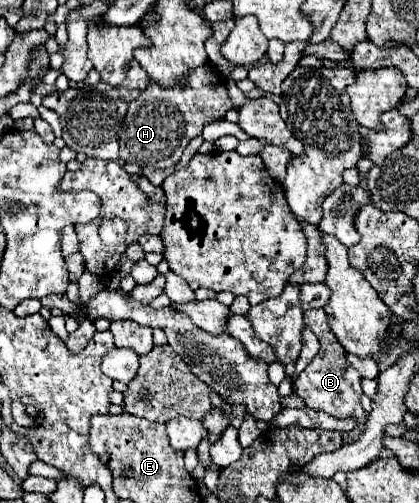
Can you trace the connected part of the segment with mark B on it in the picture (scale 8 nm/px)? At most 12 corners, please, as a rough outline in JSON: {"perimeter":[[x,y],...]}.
{"perimeter":[[324,309],[304,313],[320,341],[296,379],[302,401],[338,419],[356,417],[360,373],[346,361]]}

